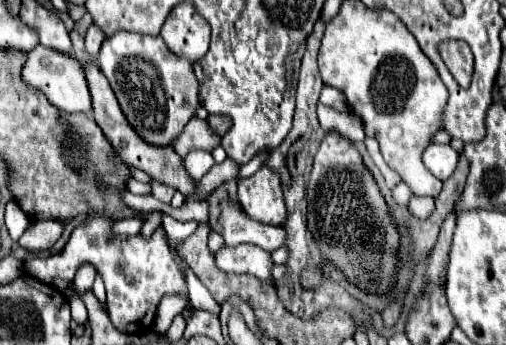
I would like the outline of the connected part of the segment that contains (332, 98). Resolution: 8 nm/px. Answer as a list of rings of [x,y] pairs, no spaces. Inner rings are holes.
[[[325,85],[323,91],[321,91],[321,99],[319,99],[323,105],[331,107],[331,109],[337,109],[337,111],[345,111],[347,109],[347,103],[345,103],[345,95],[341,95],[341,91]]]

